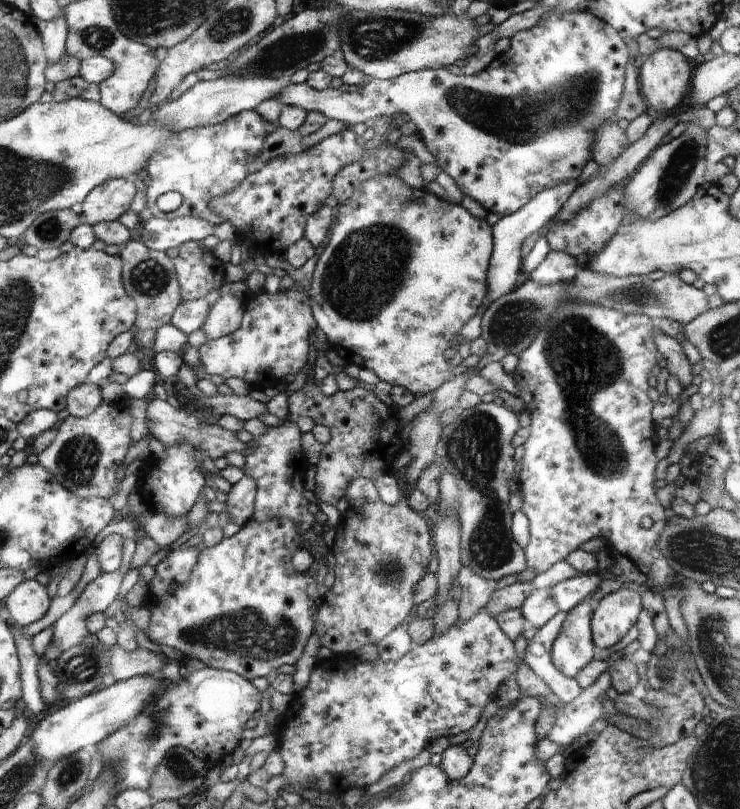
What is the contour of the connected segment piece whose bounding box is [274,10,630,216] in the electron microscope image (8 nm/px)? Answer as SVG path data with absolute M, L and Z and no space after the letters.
M570 10L561 13L546 13L538 24L531 29L517 32L511 38L511 45L503 53L495 54L492 62L480 72L473 75L454 75L446 69L424 69L421 71L410 71L401 74L398 78L392 80L372 79L368 84L362 86L355 92L342 92L338 89L328 87L323 91L312 88L308 83L286 82L286 86L280 89L275 96L282 106L294 105L303 108L305 111L318 111L325 114L328 119L342 121L346 126L352 126L366 120L378 119L381 116L392 116L398 112L406 112L411 117L418 130L418 134L424 141L428 152L435 156L436 164L442 172L450 174L456 181L456 184L462 190L463 194L471 196L476 202L479 202L488 212L500 214L500 216L509 215L522 208L531 198L534 198L539 192L545 189L569 183L570 181L581 181L582 169L591 158L591 146L595 141L597 130L606 122L610 121L613 114L618 108L625 83L625 70L630 56L624 39L612 28L606 21L598 18L588 10Z

